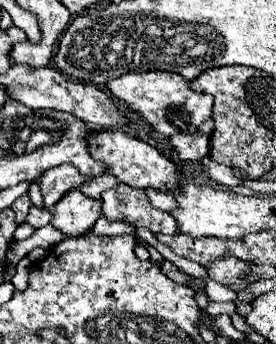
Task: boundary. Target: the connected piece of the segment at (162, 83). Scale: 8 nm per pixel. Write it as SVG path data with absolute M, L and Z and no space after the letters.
M128 72L120 78L108 80L108 88L114 98L126 102L134 112L138 112L150 126L154 126L164 136L192 134L198 126L212 114L214 98L206 92L192 92L190 82L176 72Z

